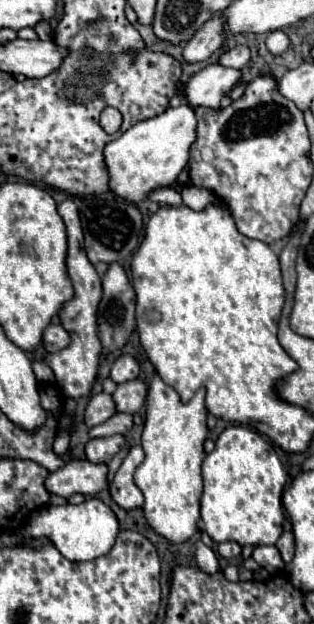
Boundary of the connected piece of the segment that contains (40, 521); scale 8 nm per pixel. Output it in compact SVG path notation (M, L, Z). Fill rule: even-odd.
M88 498L86 502L72 506L44 506L38 508L36 512L32 512L28 524L24 526L22 534L24 538L42 538L48 536L52 540L52 544L58 548L58 552L72 560L72 562L84 562L84 560L94 560L100 558L104 554L110 552L110 548L116 542L116 536L120 532L118 526L118 518L112 512L112 508L108 508L102 500L98 498Z

